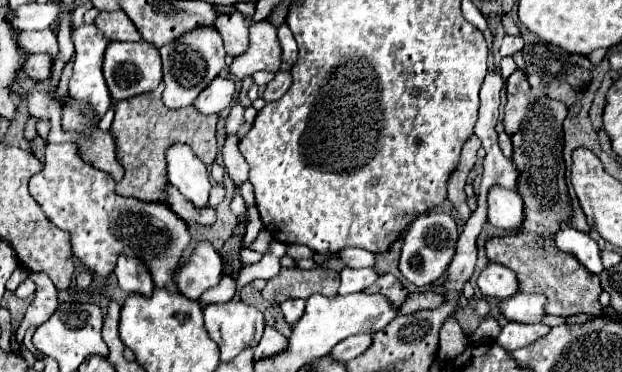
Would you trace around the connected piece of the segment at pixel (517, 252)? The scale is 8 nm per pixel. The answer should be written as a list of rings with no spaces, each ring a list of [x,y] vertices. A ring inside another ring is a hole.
[[[516,70],[508,80],[506,80],[506,90],[508,90],[508,102],[504,108],[504,132],[510,136],[514,154],[512,162],[516,164],[518,170],[518,194],[524,200],[524,228],[520,232],[512,232],[508,236],[500,238],[490,238],[486,242],[486,256],[490,262],[502,264],[510,268],[516,278],[518,278],[518,290],[520,292],[536,292],[546,296],[546,306],[544,310],[554,316],[572,316],[572,314],[590,314],[590,316],[602,316],[602,306],[598,302],[598,296],[602,292],[600,288],[600,278],[592,272],[588,272],[574,256],[568,256],[568,252],[560,252],[556,244],[552,242],[552,236],[568,226],[572,208],[570,208],[570,196],[568,196],[568,186],[566,186],[566,166],[562,158],[562,122],[566,118],[566,106],[562,102],[556,102],[552,98],[536,98],[532,96],[532,88],[526,82],[526,74],[522,70]]]

